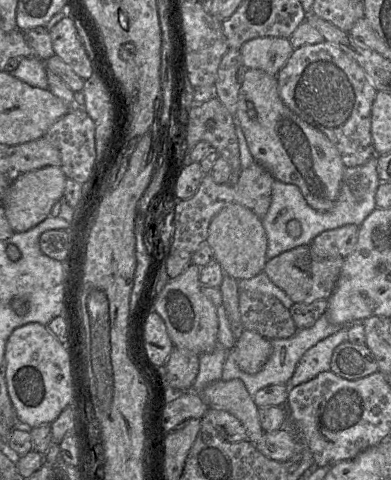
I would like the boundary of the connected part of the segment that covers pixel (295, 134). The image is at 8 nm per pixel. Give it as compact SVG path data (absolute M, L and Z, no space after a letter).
M246 69L238 94L234 119L235 125L240 125L242 128L255 162L266 168L274 179L296 185L307 204L314 210L328 212L333 209L345 170L341 155L325 134L303 121L283 103L279 96L276 76L259 69Z

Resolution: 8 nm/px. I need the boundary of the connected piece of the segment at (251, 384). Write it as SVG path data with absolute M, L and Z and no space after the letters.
M325 313L312 327L298 329L293 336L286 339L271 339L270 341L273 348L272 353L265 366L258 373L253 375L243 372L238 367L235 360L235 351L233 347L233 349L227 350L227 356L224 362L221 379L224 381L240 379L245 384L247 391L252 397L257 393L258 390L269 385L286 384L289 386L289 381L292 378L296 366L298 365L304 353L316 345L319 341L338 332L341 328L342 325L332 324Z

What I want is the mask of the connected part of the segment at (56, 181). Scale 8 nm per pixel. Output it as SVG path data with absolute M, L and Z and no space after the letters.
M45 166L21 174L7 189L3 205L6 218L15 233L35 227L47 217L55 203L61 200L67 177L57 166Z

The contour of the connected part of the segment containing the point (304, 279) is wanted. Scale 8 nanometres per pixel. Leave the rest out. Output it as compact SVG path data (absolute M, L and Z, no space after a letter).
M310 244L295 247L267 261L263 272L294 303L328 300L336 286L345 258L321 258L313 253Z

